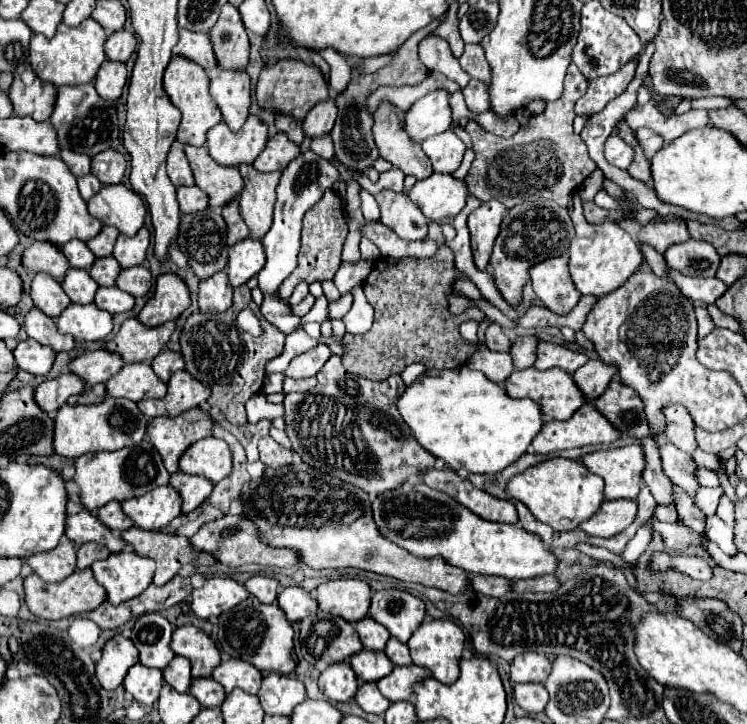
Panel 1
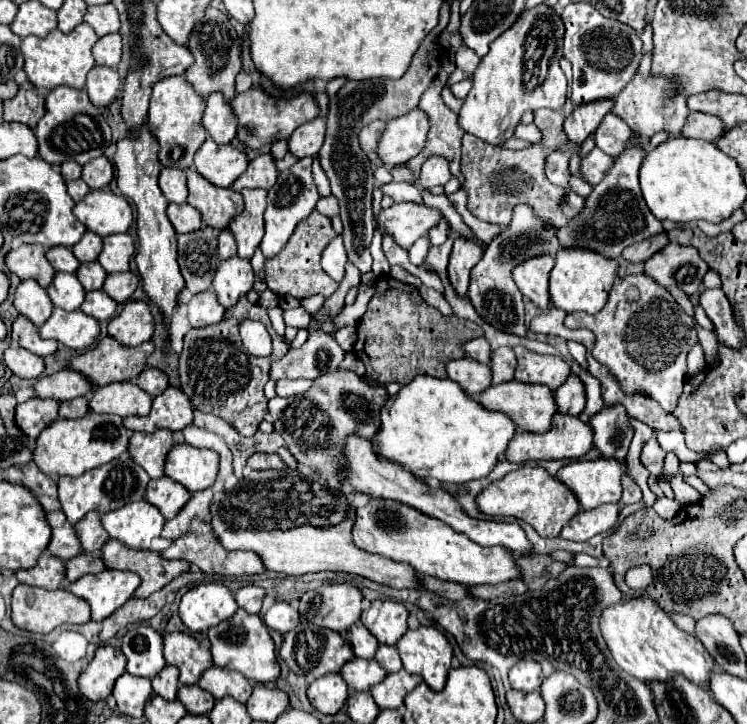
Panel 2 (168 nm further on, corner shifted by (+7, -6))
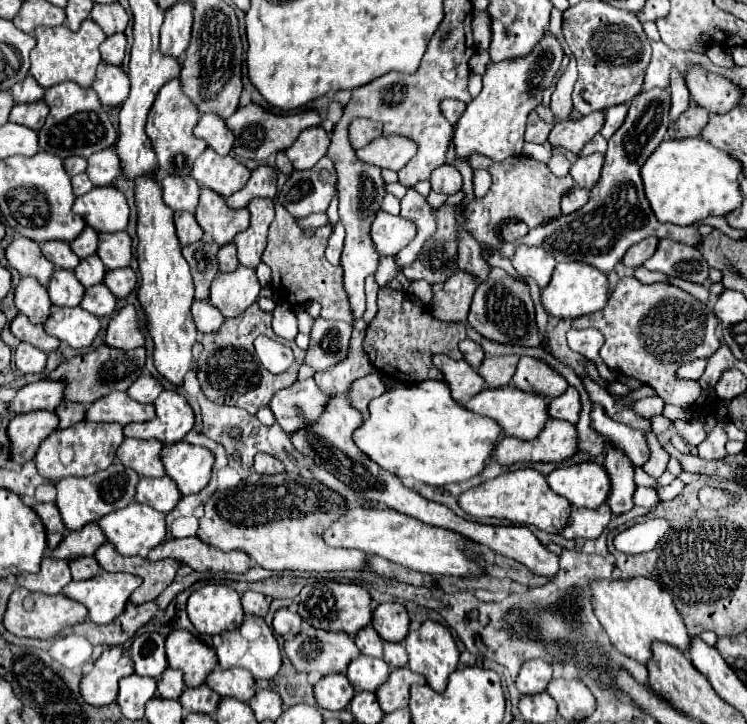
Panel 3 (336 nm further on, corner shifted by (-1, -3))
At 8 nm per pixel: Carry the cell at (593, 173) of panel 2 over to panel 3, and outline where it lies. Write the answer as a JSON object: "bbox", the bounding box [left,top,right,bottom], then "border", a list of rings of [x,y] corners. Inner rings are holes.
{"bbox":[570,154,604,190],"border":[[[604,154],[578,156],[578,160],[570,168],[570,176],[574,178],[574,182],[580,188],[588,188],[590,190],[598,182],[598,178],[600,178],[602,162],[604,162]]]}

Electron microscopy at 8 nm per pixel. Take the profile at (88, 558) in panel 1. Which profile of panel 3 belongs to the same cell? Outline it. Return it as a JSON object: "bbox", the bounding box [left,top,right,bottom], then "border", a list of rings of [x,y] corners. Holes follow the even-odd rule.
{"bbox":[68,556,100,580],"border":[[[90,556],[90,558],[74,558],[68,564],[70,564],[74,580],[90,580],[100,572],[100,564],[94,560],[94,556]]]}

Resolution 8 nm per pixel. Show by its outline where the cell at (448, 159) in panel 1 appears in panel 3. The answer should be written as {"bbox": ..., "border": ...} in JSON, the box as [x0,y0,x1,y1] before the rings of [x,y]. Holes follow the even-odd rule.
{"bbox":[430,164,462,196],"border":[[[444,164],[432,172],[430,184],[432,184],[434,192],[450,196],[450,194],[456,194],[458,190],[462,190],[462,176],[454,166]]]}

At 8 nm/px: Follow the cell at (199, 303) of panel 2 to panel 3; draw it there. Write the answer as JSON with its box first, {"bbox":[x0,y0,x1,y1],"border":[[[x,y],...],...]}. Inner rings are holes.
{"bbox":[190,300,224,334],"border":[[[194,300],[190,312],[192,312],[192,318],[194,318],[196,330],[202,332],[202,334],[216,332],[224,322],[224,316],[216,308],[212,308],[212,304],[206,302],[206,300]]]}

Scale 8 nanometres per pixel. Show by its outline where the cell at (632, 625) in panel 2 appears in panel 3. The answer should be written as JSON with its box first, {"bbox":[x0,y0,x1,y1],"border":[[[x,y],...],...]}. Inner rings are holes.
{"bbox":[590,576,690,664],"border":[[[644,576],[630,580],[590,580],[590,594],[596,618],[604,626],[614,648],[624,656],[646,664],[652,656],[650,644],[654,640],[666,642],[682,652],[688,650],[690,634],[686,632],[686,626],[674,606],[674,600],[654,580]]]}

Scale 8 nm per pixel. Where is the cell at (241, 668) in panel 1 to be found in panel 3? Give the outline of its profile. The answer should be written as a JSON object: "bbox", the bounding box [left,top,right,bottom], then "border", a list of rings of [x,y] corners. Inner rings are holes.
{"bbox":[206,668,256,702],"border":[[[216,668],[214,672],[210,672],[206,684],[214,692],[218,692],[222,698],[232,696],[242,702],[248,702],[256,694],[254,678],[244,668],[232,668],[232,670],[230,668],[228,670]]]}

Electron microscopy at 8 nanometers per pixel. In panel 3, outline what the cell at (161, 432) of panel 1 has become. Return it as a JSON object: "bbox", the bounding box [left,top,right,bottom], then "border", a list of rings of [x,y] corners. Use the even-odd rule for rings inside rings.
{"bbox":[116,438,164,478],"border":[[[126,438],[116,450],[116,458],[120,464],[132,468],[140,476],[162,478],[164,466],[160,462],[160,450],[162,450],[162,442],[158,440]]]}

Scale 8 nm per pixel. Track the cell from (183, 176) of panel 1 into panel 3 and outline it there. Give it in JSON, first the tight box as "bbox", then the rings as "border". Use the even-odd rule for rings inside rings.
{"bbox":[160,176,200,214],"border":[[[164,176],[160,180],[162,186],[162,200],[168,208],[174,212],[190,212],[194,214],[198,198],[200,198],[200,186],[192,176],[178,178],[178,176]]]}

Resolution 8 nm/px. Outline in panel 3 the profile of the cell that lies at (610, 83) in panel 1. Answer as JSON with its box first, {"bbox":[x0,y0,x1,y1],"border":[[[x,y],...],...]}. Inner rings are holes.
{"bbox":[548,112,604,154],"border":[[[594,112],[572,122],[560,122],[550,130],[548,142],[550,146],[562,146],[574,154],[580,154],[584,144],[590,142],[596,132],[600,132],[602,122],[604,112]]]}

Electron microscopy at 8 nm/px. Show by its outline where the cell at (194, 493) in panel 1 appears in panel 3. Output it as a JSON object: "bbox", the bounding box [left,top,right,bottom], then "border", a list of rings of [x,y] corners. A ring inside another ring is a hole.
{"bbox":[134,478,180,514],"border":[[[140,478],[134,500],[140,504],[148,504],[154,510],[168,514],[180,500],[180,492],[170,478]]]}

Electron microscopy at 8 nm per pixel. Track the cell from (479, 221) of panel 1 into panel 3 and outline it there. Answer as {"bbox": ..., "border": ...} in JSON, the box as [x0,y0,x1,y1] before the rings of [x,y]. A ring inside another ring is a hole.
{"bbox":[430,272,474,324],"border":[[[454,272],[454,276],[446,280],[444,288],[434,292],[434,298],[430,302],[430,314],[446,324],[466,322],[474,290],[474,276],[466,276],[466,272]]]}

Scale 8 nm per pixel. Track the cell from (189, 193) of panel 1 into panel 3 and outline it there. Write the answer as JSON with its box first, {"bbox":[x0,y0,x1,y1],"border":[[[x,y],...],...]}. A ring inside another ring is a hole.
{"bbox":[174,212,204,246],"border":[[[176,212],[174,214],[174,226],[176,226],[176,234],[178,234],[178,240],[180,240],[180,246],[194,244],[204,234],[202,228],[198,226],[194,214],[188,214],[188,212]]]}

